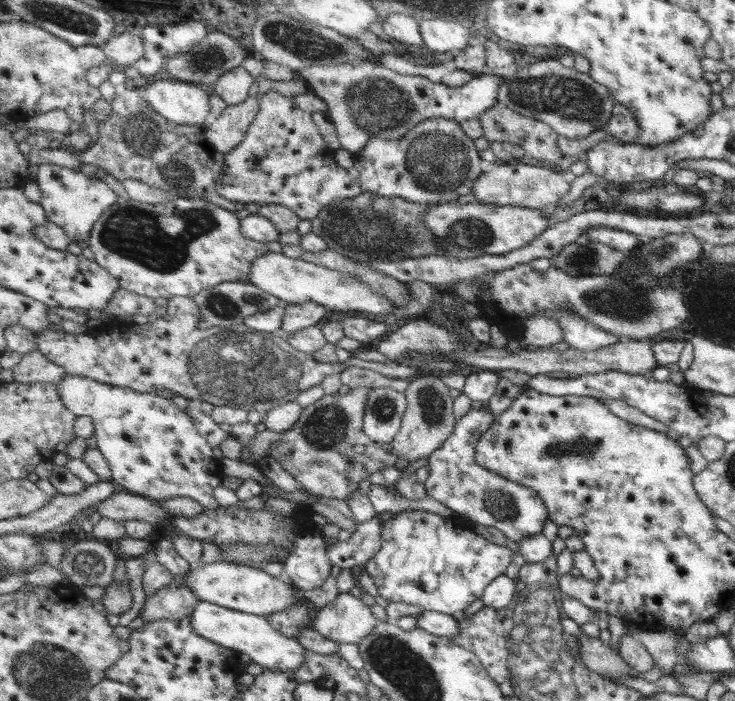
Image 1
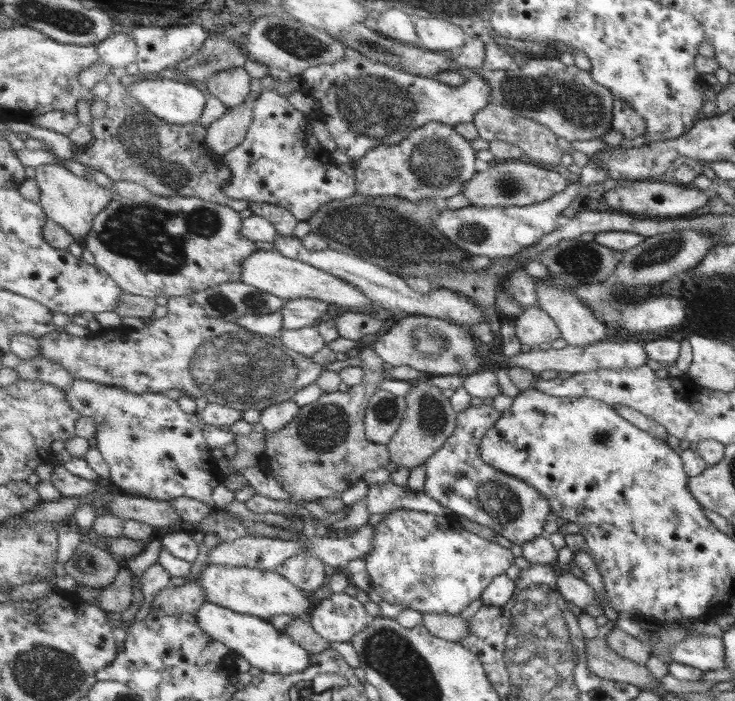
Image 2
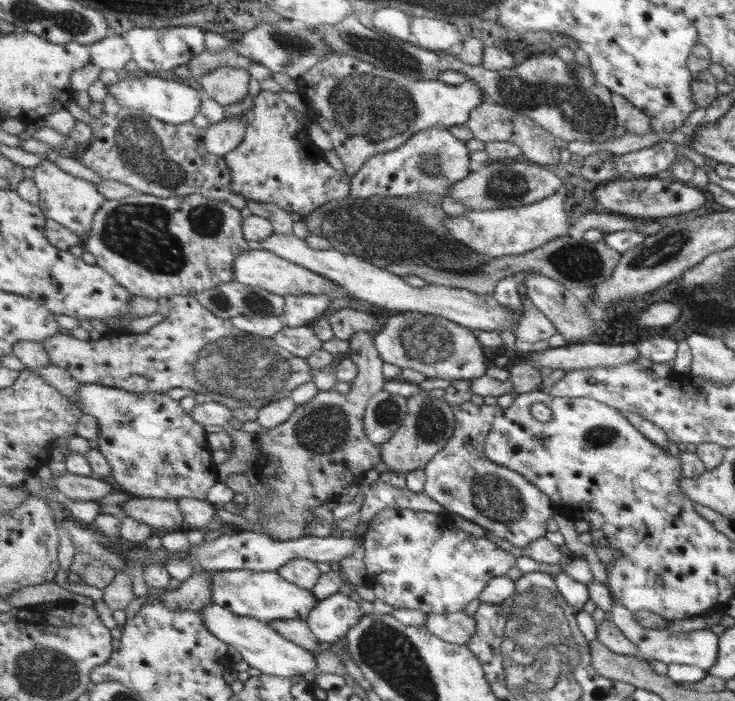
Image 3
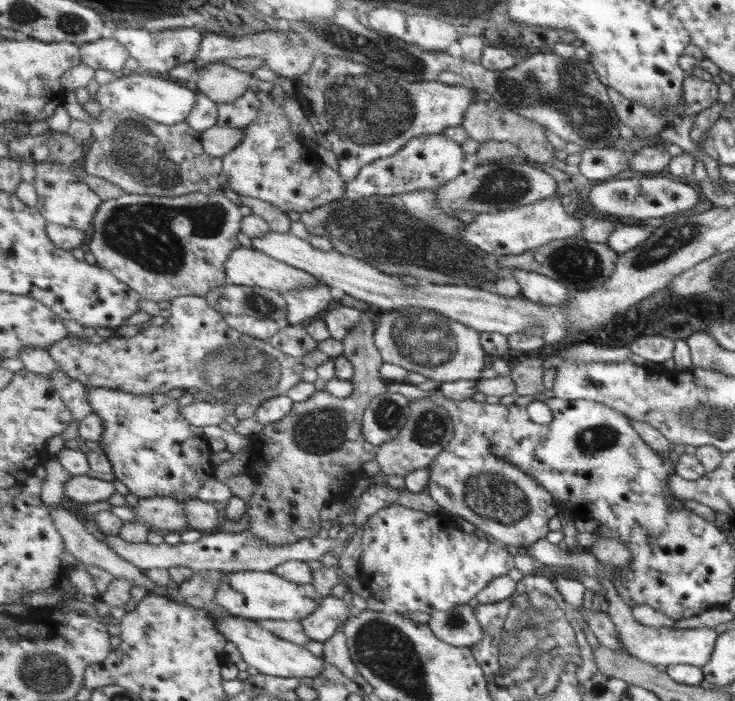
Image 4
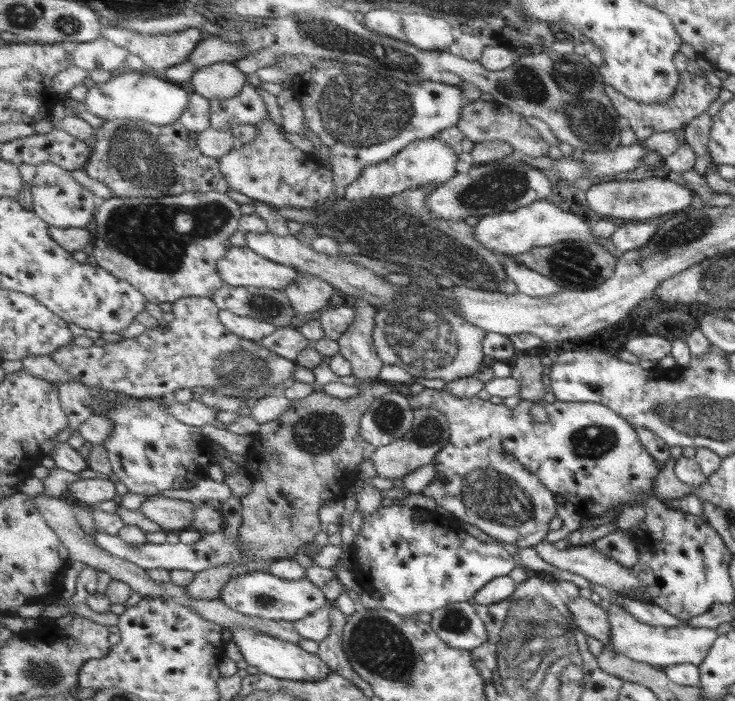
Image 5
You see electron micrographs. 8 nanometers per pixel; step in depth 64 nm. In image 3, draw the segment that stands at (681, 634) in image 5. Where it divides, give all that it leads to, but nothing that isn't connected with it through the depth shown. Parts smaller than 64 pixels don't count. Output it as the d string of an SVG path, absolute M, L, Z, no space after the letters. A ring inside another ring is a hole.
M557 510L555 511L555 514L553 514L552 519L556 522L558 527L557 531L562 534L564 544L569 550L572 558L580 557L581 559L584 559L592 573L592 578L601 582L601 584L605 585L607 588L611 588L611 585L609 585L609 576L607 575L606 565L599 561L591 544L583 544L576 538L577 533L574 529L573 520ZM612 596L613 604L608 614L609 619L619 628L624 638L634 645L638 656L645 662L657 661L663 664L687 664L706 671L713 664L717 654L718 637L709 628L705 630L693 630L690 632L676 633L668 630L645 629L635 622L632 612L624 608L619 602L615 602L616 597Z

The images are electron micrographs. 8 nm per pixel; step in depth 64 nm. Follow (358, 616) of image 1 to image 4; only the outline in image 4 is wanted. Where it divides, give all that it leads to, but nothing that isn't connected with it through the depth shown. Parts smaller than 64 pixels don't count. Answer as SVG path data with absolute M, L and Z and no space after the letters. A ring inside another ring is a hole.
M325 597L322 606L309 617L300 622L303 631L313 641L324 644L329 642L338 630L346 626L353 617L349 609L345 608L341 598Z

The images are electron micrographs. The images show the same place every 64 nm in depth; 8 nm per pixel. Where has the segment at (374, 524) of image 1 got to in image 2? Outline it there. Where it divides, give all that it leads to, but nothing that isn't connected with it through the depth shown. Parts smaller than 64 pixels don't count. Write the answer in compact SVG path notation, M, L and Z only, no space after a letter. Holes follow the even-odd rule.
M365 524L357 528L351 535L337 538L336 536L324 536L319 533L311 537L300 535L298 541L281 540L281 538L267 538L263 535L247 535L246 537L237 537L237 539L221 541L208 552L208 564L217 564L217 566L247 566L259 570L275 571L285 560L293 558L295 554L301 552L313 552L317 558L321 558L325 564L333 568L345 569L349 561L355 558L365 558L367 553L373 549L373 531L375 526Z

